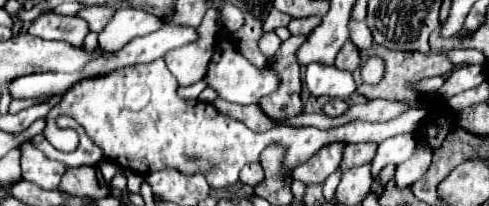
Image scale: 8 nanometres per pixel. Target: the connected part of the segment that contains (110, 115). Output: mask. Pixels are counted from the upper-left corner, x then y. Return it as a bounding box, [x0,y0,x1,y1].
[44,58,332,188]

